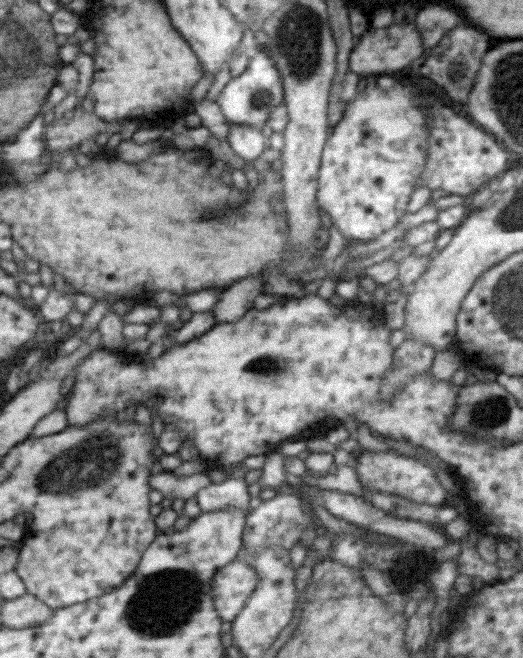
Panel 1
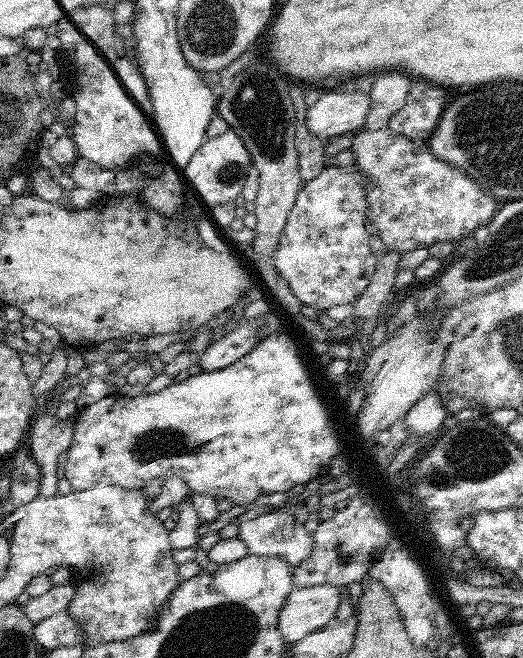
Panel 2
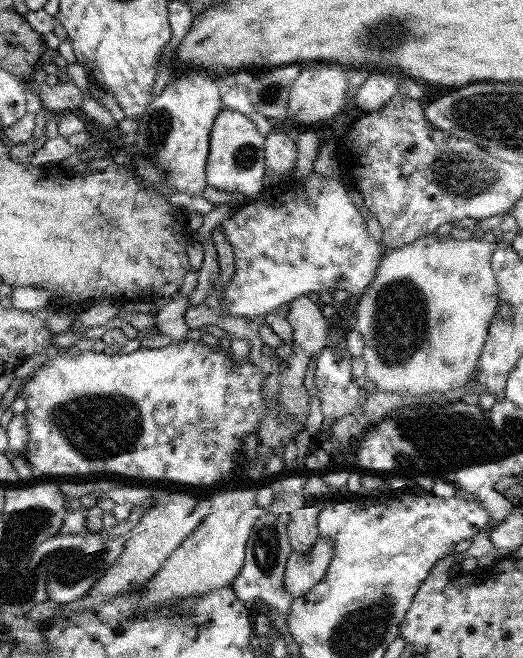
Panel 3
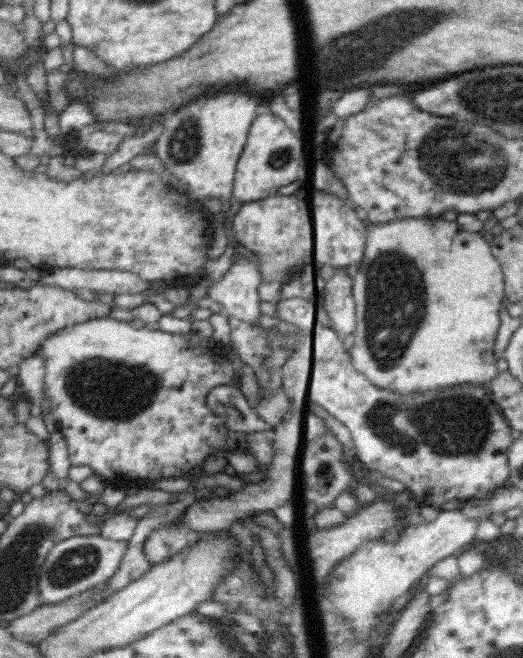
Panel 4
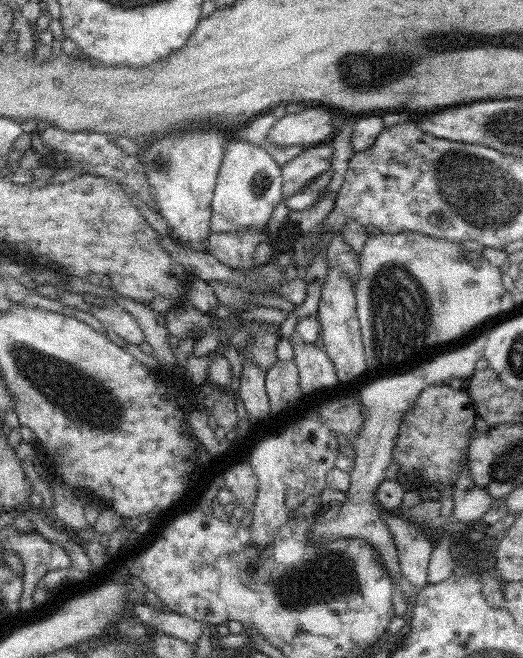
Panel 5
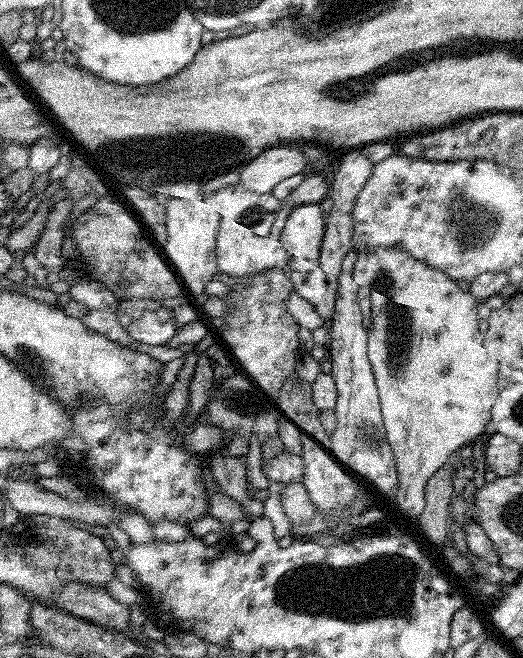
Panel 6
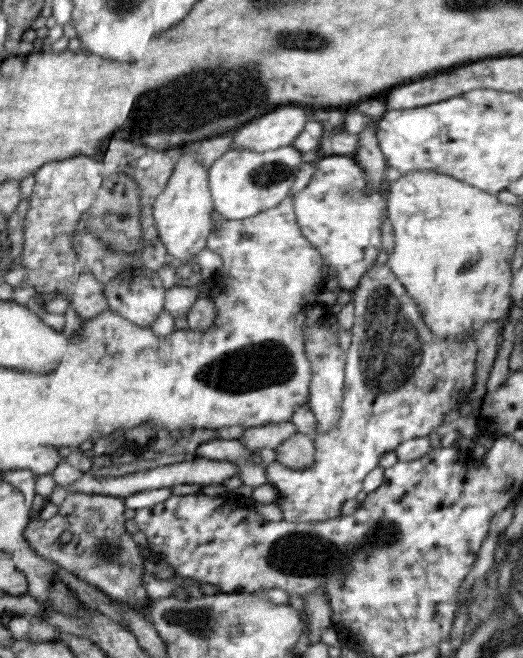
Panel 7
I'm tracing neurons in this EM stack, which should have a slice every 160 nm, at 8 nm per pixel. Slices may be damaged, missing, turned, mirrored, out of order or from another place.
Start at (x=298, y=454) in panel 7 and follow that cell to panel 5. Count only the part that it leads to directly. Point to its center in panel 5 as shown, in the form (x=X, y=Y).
(x=240, y=480)

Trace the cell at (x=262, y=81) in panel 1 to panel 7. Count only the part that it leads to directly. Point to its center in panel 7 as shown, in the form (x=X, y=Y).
(x=244, y=182)

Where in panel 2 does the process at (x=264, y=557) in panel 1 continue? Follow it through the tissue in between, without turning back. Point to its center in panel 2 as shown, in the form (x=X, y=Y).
(x=313, y=653)

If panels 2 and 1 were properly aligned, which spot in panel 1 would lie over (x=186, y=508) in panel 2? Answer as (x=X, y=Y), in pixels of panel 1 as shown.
(x=151, y=468)

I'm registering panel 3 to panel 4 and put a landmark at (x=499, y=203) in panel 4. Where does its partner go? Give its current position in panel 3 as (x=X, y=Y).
(x=501, y=213)

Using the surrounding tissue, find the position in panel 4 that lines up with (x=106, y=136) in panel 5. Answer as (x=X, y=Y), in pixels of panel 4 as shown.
(x=128, y=131)

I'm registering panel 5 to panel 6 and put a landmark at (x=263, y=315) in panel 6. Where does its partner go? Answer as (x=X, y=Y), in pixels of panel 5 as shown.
(x=257, y=294)

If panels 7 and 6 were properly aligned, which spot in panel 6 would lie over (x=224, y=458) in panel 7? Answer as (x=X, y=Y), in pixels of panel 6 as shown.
(x=225, y=492)

